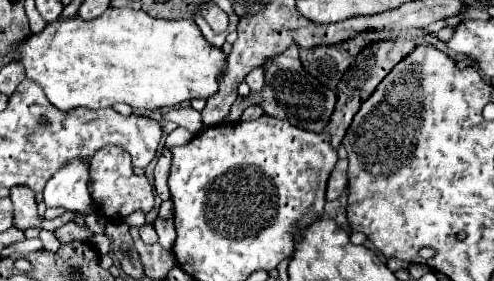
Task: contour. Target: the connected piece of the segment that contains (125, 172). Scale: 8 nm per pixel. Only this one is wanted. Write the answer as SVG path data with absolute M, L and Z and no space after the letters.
M106 146L99 149L91 159L91 181L93 181L93 203L99 213L109 219L123 219L129 213L141 209L153 209L153 187L149 185L145 175L135 175L131 167L131 157L124 149L117 146Z

